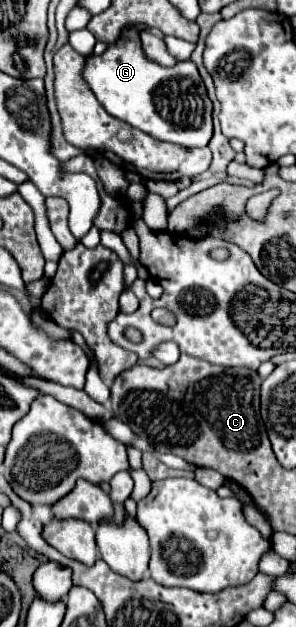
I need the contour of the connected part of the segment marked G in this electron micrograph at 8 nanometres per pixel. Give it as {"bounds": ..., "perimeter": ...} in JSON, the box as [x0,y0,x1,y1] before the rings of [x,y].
{"bounds":[84,26,212,148],"perimeter":[[[126,26],[120,32],[120,40],[114,44],[108,44],[104,54],[90,56],[88,64],[84,68],[84,80],[88,82],[90,90],[98,98],[98,102],[104,106],[108,114],[112,114],[118,120],[126,120],[130,126],[158,138],[164,142],[172,142],[186,148],[204,148],[208,146],[212,138],[212,102],[206,94],[206,86],[200,78],[200,72],[192,60],[176,62],[176,66],[166,68],[158,62],[150,60],[140,42],[140,32],[136,26]]]}

